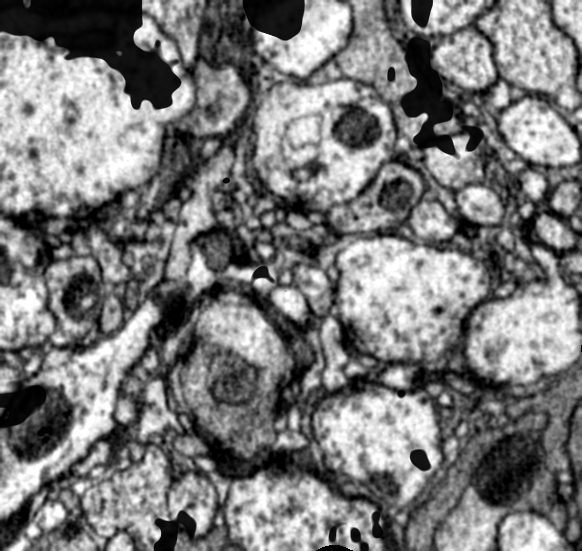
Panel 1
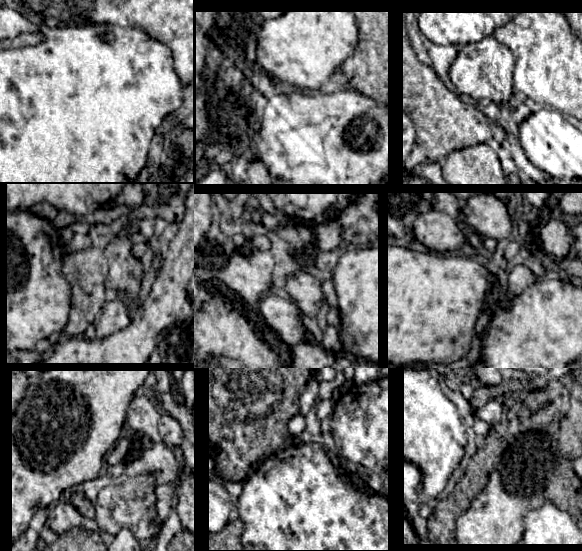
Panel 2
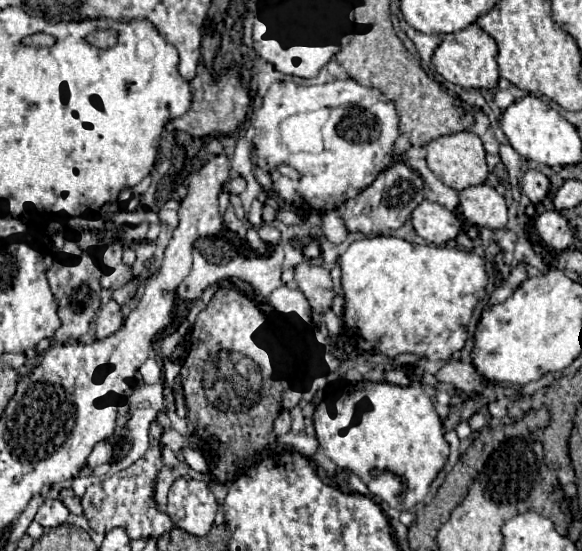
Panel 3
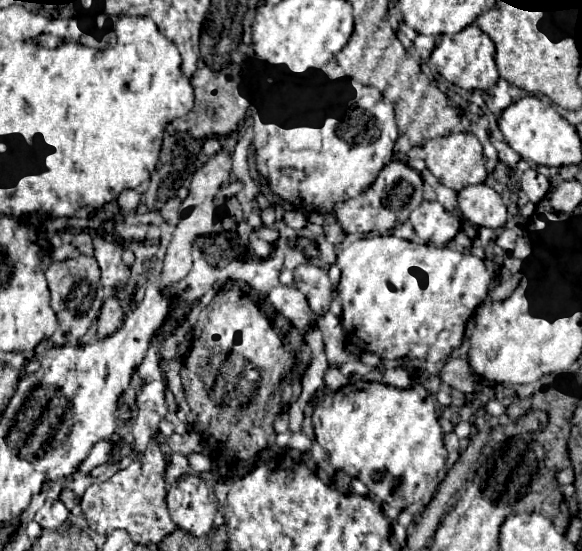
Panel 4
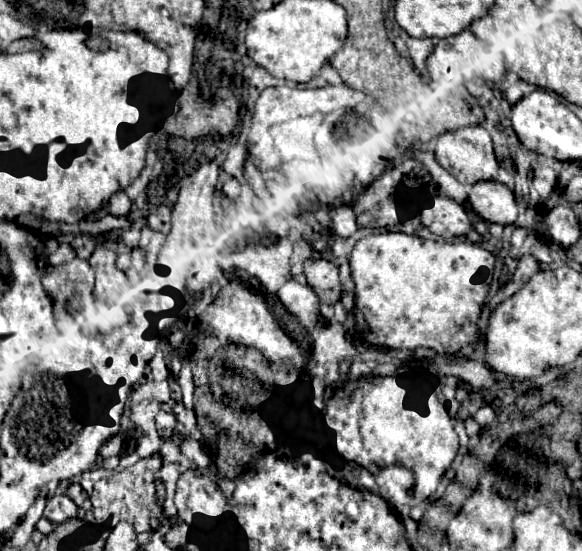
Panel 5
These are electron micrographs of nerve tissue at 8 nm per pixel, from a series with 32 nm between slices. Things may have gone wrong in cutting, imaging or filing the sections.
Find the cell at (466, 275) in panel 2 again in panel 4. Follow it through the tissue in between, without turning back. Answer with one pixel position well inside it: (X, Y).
(398, 299)

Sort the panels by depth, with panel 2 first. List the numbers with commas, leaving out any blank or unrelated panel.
2, 5, 3, 4, 1

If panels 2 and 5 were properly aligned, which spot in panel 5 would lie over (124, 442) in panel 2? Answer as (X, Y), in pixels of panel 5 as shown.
(121, 433)

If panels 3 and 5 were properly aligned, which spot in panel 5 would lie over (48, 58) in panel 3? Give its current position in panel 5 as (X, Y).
(40, 63)

